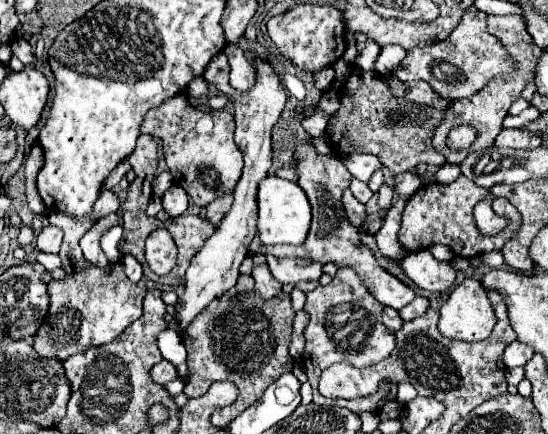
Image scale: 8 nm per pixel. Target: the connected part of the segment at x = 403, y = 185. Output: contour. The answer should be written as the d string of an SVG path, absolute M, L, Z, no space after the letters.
M404 172L394 176L394 190L398 194L406 194L406 198L410 198L420 186L424 186L424 178L416 172Z

